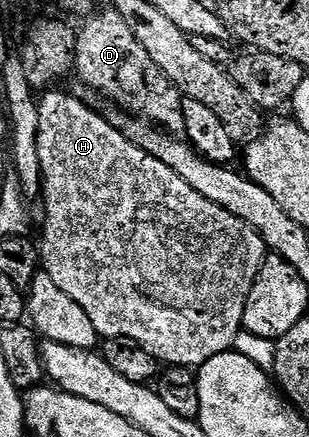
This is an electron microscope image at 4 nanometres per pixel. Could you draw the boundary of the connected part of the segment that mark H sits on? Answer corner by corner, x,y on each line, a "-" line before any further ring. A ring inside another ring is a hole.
47,91
38,98
39,122
37,123
37,159
40,160
41,175
43,176
43,187
41,190
41,202
43,201
43,241
41,240
42,272
47,273
49,279
53,279
53,283
57,283
57,287
61,287
61,291
65,291
65,295
69,295
69,299
73,299
73,303
77,303
77,307
81,307
81,311
85,311
85,315
89,315
89,319
93,322
93,327
96,331
99,332
100,338
124,337
125,339
137,339
137,343
141,343
141,347
145,347
145,351
149,351
149,355
156,357
164,366
198,367
209,359
228,352
235,344
235,336
243,329
245,303
249,299
249,291
253,291
253,283
257,279
263,258
268,256
269,250
267,244
261,239
261,235
253,227
249,227
241,219
237,219
237,215
229,215
229,211
225,211
225,207
217,207
217,203
209,203
209,199
205,199
205,195
193,191
193,187
189,187
189,183
185,183
185,179
181,179
181,175
177,175
177,171
165,167
165,163
161,163
161,159
149,155
140,145
134,145
120,129
115,128
114,124
112,124
108,118
106,121
97,110
90,109
81,98
74,97
71,93
55,92
59,91

